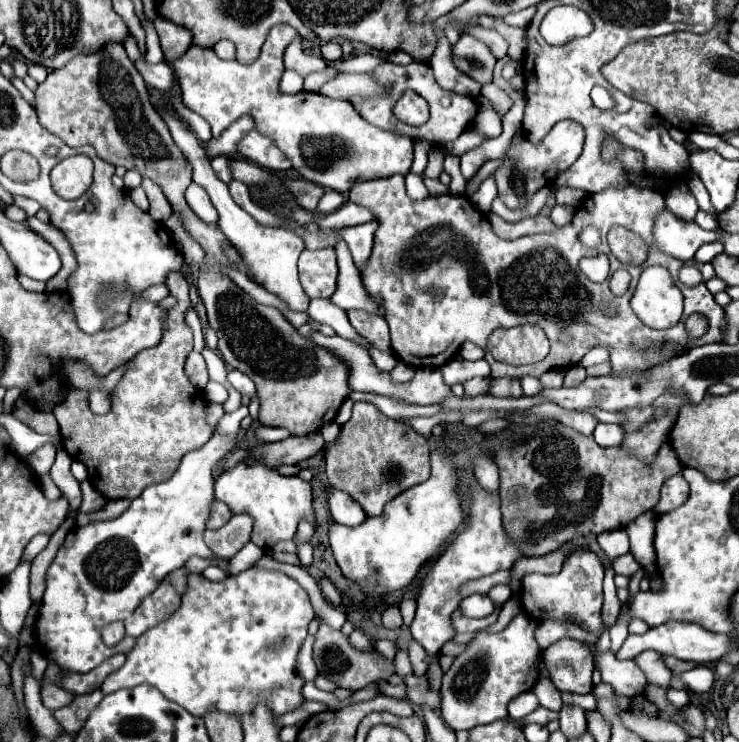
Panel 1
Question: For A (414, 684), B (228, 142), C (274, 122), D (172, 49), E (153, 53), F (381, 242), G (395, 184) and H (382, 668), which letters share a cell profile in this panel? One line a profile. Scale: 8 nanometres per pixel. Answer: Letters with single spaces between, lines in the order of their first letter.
A
B
C
D
E
F G
H

